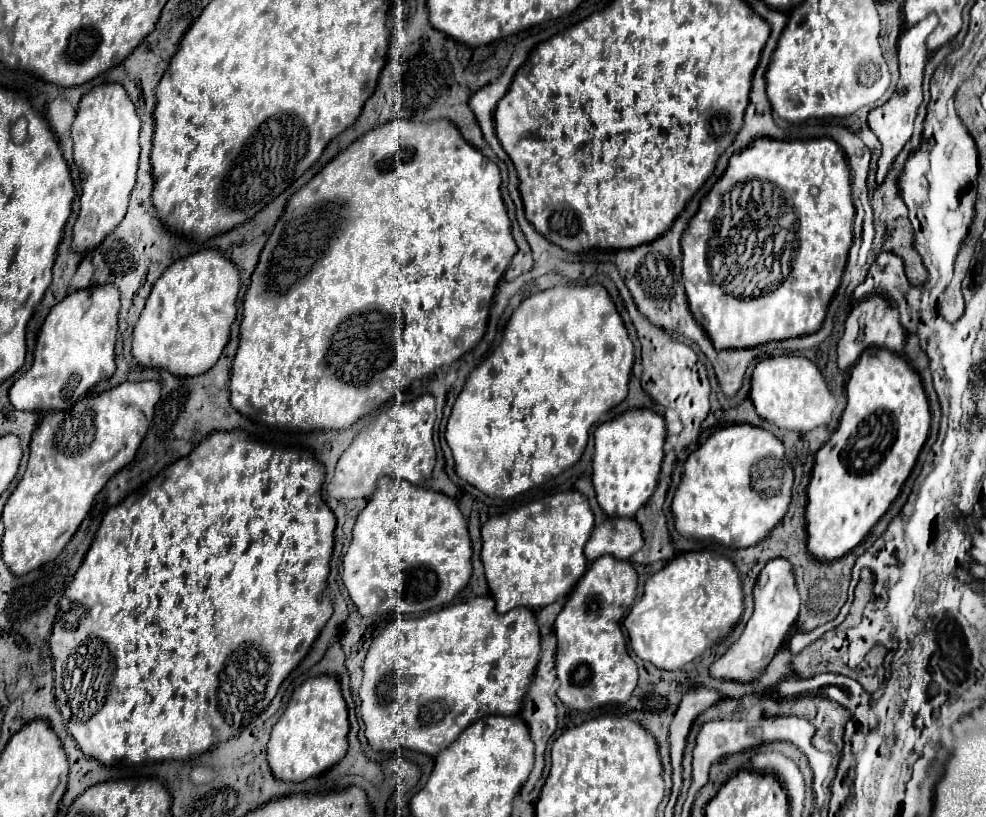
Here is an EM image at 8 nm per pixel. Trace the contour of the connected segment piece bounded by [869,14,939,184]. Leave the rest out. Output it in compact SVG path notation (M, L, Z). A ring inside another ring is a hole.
M929 14L927 18L923 18L921 22L917 22L915 26L909 26L901 32L897 48L899 48L899 70L901 70L901 78L897 84L897 92L891 96L891 100L875 110L869 112L869 128L875 132L875 136L879 138L883 150L881 150L881 158L877 162L877 184L883 182L889 166L893 164L893 160L897 158L897 154L901 152L901 148L907 144L907 140L913 134L913 122L917 116L917 108L921 104L921 80L923 80L923 70L929 58L929 50L927 50L927 38L929 34L935 30L935 26L939 24L935 14Z

